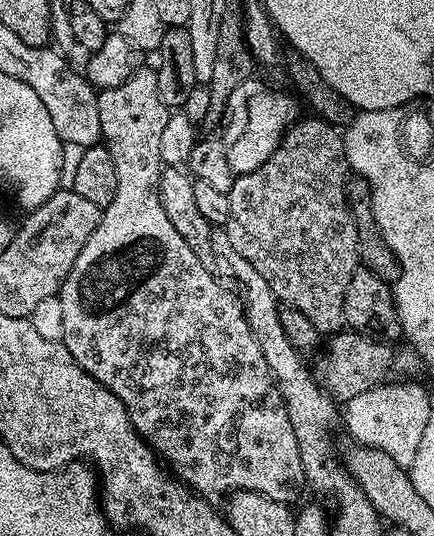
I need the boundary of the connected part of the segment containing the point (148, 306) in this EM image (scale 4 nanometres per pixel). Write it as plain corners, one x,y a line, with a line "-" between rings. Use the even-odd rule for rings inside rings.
137,68
134,73
125,80
125,82
118,84
118,88
106,88
105,90
99,91
96,96
96,103
98,104
98,120
100,121
100,137
102,139
102,144
110,152
110,156
114,160
114,172
118,176
118,188
114,192
114,200
112,203
103,207
98,228
92,233
90,240
86,240
82,252
78,252
78,260
74,260
74,268
70,268
66,280
60,286
58,297
62,304
63,344
70,352
70,356
74,356
74,360
86,371
87,374
94,376
94,380
101,382
107,390
114,392
114,396
118,396
118,400
122,400
122,404
128,410
130,420
134,424
136,431
140,433
140,437
156,451
157,455
159,455
165,463
167,463
166,461
169,462
167,465
170,467
171,473
175,475
179,481
183,482
189,490
199,495
199,497
205,500
215,500
214,498
220,497
223,499
225,496
231,495
237,490
249,490
250,492
256,492
262,496
266,496
275,502
292,504
292,501
299,496
300,489
305,489
306,486
304,469
302,468
302,456
298,452
298,440
294,440
294,428
290,428
290,416
286,416
284,402
280,399
280,393
278,392
275,382
272,381
271,372
268,371
266,356
262,356
262,348
258,348
258,340
254,340
254,336
250,332
250,324
244,318
244,307
240,305
240,299
237,298
235,293
229,290
228,287
220,285
214,276
210,276
210,272
206,272
206,268
202,268
202,260
198,260
198,256
194,256
190,244
186,244
186,240
182,240
181,234
178,233
178,228
174,228
174,224
170,224
170,216
166,216
166,208
162,208
162,200
160,199
160,171
162,169
162,163
160,160
160,157
162,156
161,137
163,130
166,128
166,120
170,113
170,107
168,107
162,100
162,96
158,96
158,80
156,79
155,69
144,69
145,68

